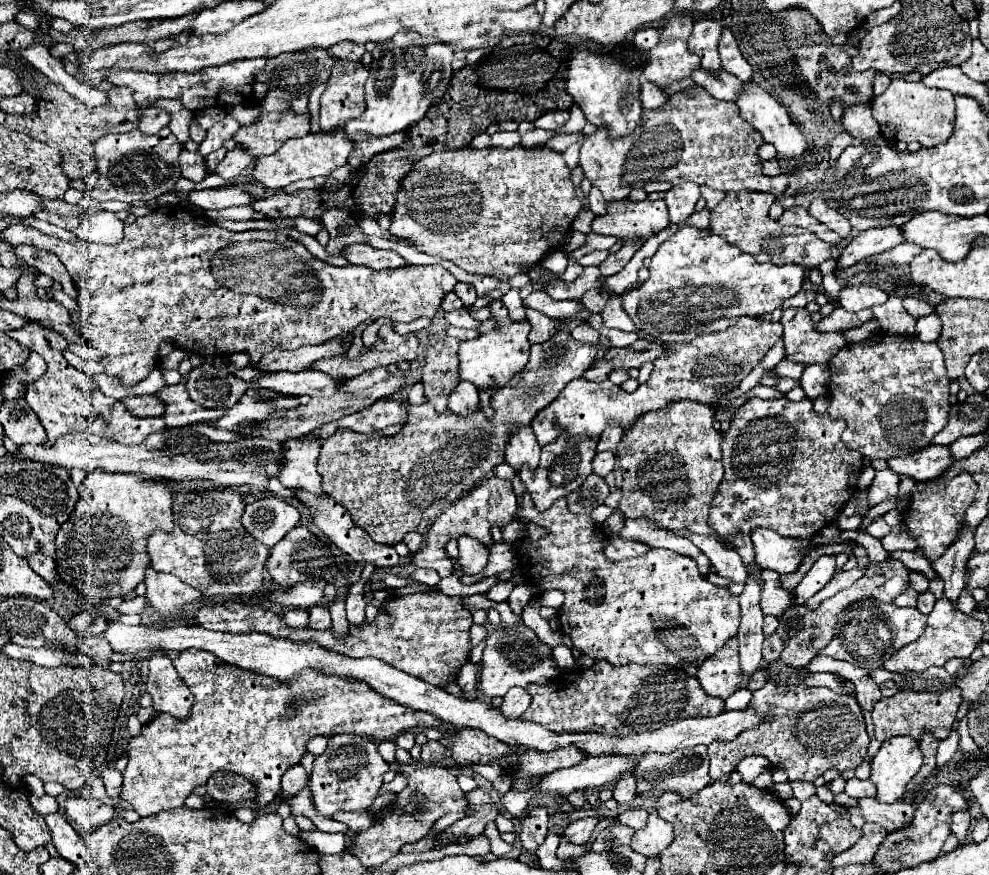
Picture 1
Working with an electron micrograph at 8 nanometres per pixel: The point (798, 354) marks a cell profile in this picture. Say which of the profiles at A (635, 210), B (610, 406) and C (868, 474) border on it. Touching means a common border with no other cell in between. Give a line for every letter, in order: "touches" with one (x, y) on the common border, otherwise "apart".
A: apart
B: touches (783, 327)
C: apart

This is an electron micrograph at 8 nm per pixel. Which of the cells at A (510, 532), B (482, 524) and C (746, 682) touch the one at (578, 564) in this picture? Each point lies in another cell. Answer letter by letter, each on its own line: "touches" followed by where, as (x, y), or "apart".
A: touches (519, 522)
B: touches (516, 509)
C: touches (713, 653)

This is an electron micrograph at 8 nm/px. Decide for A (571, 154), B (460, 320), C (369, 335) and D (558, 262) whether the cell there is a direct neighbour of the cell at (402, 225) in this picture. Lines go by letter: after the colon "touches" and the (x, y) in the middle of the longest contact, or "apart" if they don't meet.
A: touches (565, 162)
B: apart
C: apart
D: touches (546, 253)

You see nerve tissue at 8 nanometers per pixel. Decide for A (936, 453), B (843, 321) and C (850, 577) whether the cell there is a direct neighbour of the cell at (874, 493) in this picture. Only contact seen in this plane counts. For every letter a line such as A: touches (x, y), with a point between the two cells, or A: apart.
A: touches (893, 471)
B: apart
C: apart

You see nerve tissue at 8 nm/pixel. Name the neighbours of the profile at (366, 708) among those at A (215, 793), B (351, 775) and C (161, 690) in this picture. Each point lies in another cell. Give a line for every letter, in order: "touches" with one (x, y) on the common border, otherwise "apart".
A: touches (237, 775)
B: touches (356, 734)
C: touches (189, 691)

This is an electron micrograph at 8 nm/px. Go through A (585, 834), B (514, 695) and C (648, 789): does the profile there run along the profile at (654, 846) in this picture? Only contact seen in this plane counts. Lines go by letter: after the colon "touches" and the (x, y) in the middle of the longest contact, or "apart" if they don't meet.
A: apart
B: apart
C: apart

